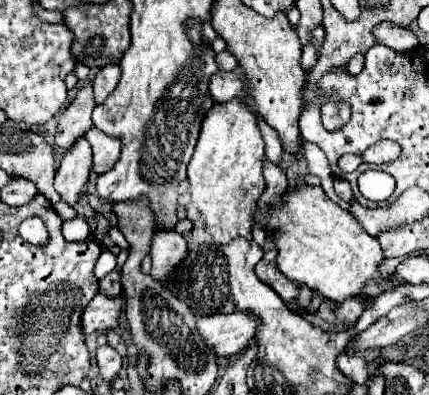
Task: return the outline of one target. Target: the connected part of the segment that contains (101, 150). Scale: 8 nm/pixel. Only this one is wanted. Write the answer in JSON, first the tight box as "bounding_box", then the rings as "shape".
{"bounding_box":[86,128,122,174],"shape":[[[92,128],[86,132],[86,140],[92,146],[94,152],[94,166],[92,170],[102,174],[106,170],[110,170],[110,166],[114,166],[114,162],[118,162],[118,154],[122,150],[122,138],[114,138],[104,134],[98,128]]]}

